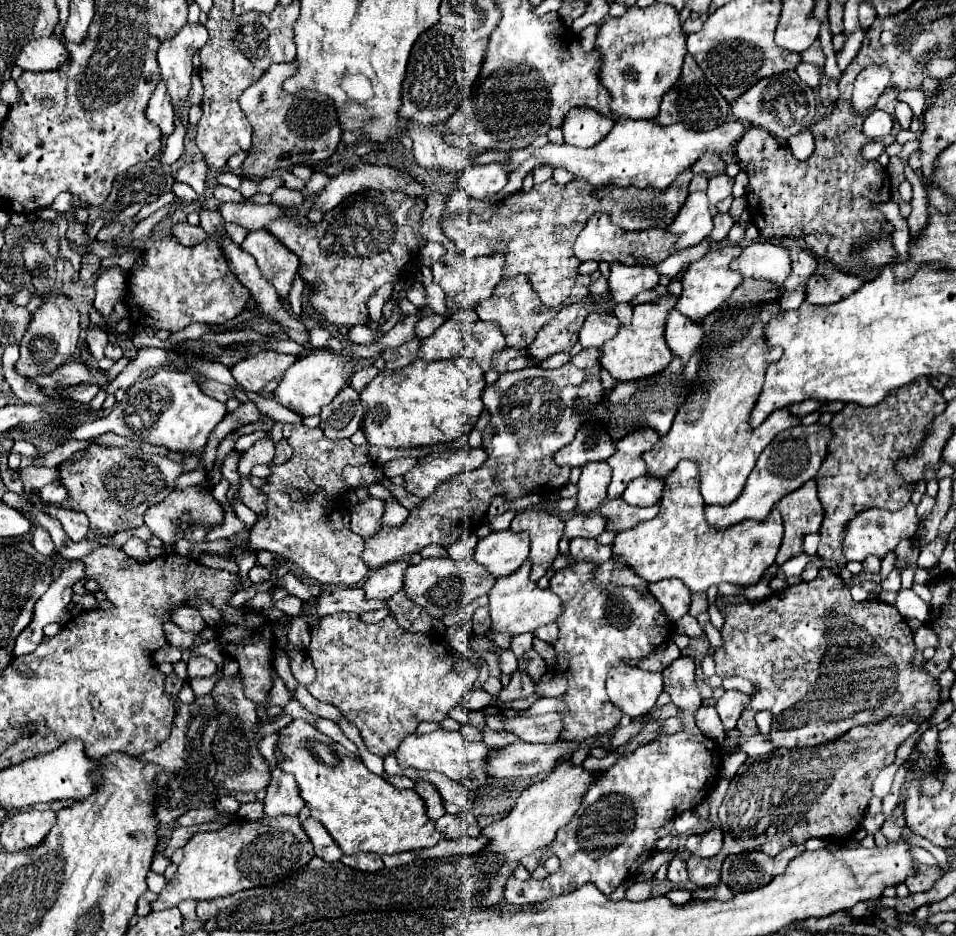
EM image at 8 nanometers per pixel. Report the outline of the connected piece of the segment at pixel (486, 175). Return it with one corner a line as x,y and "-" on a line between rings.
496,162
484,166
468,166
458,182
462,190
476,198
492,198
508,184
508,174

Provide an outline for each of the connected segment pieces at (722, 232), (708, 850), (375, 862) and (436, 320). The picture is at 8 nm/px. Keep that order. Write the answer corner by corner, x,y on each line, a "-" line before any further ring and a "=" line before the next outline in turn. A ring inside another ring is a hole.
716,214
714,216
714,230
710,234
712,242
722,242
726,240
728,230
734,226
734,218
730,214
=
712,828
702,836
690,836
684,850
694,854
694,856
702,856
702,858
710,858
714,854
718,854
722,848
722,830
720,828
=
352,854
352,856
342,856
340,860
346,866
358,868
358,870
364,870
364,872
376,872
376,870
384,868
380,854
=
432,314
432,316
424,316
424,318
420,318
418,320
418,324
416,324
416,336
418,338
428,338
438,326
442,326
444,324
444,316
440,316
440,314

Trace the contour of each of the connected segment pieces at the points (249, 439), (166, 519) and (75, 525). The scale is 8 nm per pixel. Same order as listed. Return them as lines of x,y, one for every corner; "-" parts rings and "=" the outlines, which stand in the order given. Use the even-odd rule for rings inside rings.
260,431
260,432
254,432
248,435
241,436
235,443
235,449
242,453
246,451
254,442
258,439
262,439
266,436
268,436
268,432
=
188,486
186,490
176,490
164,502
148,508
144,514
144,524
162,542
176,542
178,518
184,510
190,512
190,522
198,524
218,524
224,516
222,506
214,498
196,486
=
44,502
46,510
50,516
58,518
62,522
62,528
66,530
68,538
72,538
74,542
80,542
88,536
90,532
90,522
88,522
88,516
86,514
80,514
80,512
72,512
64,506
58,506
58,504
52,504
52,502

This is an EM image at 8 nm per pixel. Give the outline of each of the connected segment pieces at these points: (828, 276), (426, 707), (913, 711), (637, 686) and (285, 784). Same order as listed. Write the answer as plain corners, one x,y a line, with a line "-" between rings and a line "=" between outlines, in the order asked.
818,260
816,272
806,282
806,302
810,304
834,304
856,292
864,282
854,276
836,270
828,262
=
332,614
322,618
310,634
312,642
308,654
316,668
316,680
308,684
308,692
320,702
336,706
360,730
366,748
378,756
386,756
396,750
406,736
416,732
420,722
442,722
448,718
450,710
458,706
462,696
472,690
474,680
478,678
478,666
474,664
468,664
464,674
452,670
460,652
450,650
442,642
434,642
426,634
402,630
392,616
376,624
364,624
356,614
=
822,568
818,572
818,578
814,578
812,582
800,582
800,584
788,586
780,592
772,592
768,598
760,600
758,604
748,604
748,600
744,596
730,596
730,598
732,600
728,600
728,602
718,602
718,610
724,616
724,626
722,626
722,640
724,642
722,642
720,648
716,648
714,658
716,658
716,674
721,678
740,676
748,678
756,686
756,692
752,694
752,702
750,702
748,710
744,708
742,716
738,718
736,730
740,732
740,738
738,738
740,744
754,738
754,736
760,736
760,730
754,722
754,716
756,716
758,710
768,710
772,714
772,728
768,732
768,740
776,748
804,748
804,746
820,746
824,742
832,742
834,738
840,738
844,732
848,732
854,726
868,724
868,722
880,722
880,720
884,720
888,716
896,716
896,714
902,714
902,716
916,720
916,722
924,722
934,712
934,708
938,706
940,692
938,692
936,678
932,678
924,668
916,670
910,664
914,654
916,654
914,640
912,640
914,634
908,628
906,620
900,616
900,612
892,604
886,604
886,602
880,602
880,600
854,602
850,592
848,592
848,586
842,582
842,578
834,572
830,572
828,568
=
634,666
612,668
606,680
610,700
630,718
646,714
650,708
654,708
662,688
662,672
648,672
=
276,750
276,760
278,766
272,772
272,780
268,784
266,790
266,798
264,798
264,810
266,816
276,818
276,816
298,816
300,810
304,808
304,800
298,794
298,786
296,780
280,770
280,752

